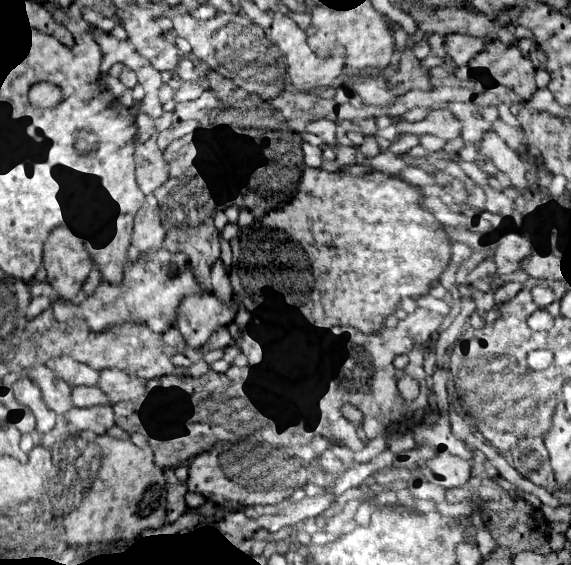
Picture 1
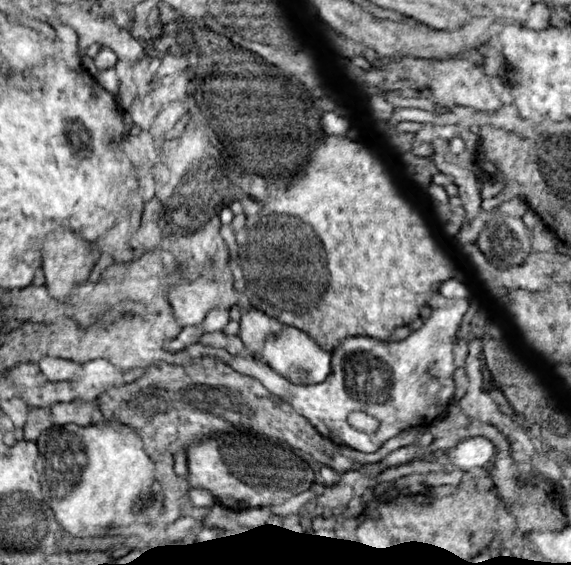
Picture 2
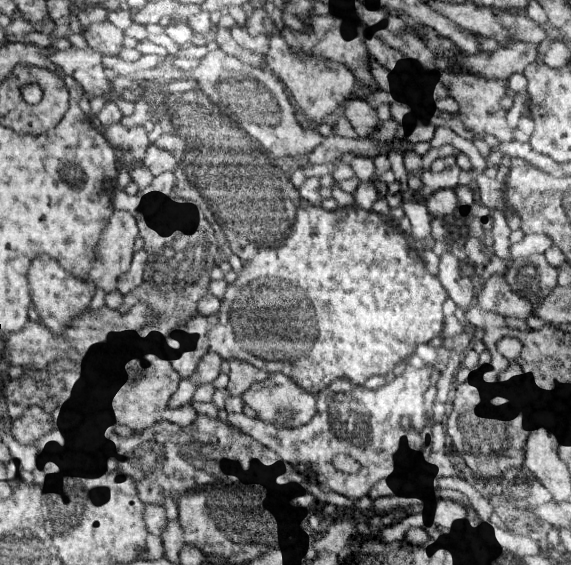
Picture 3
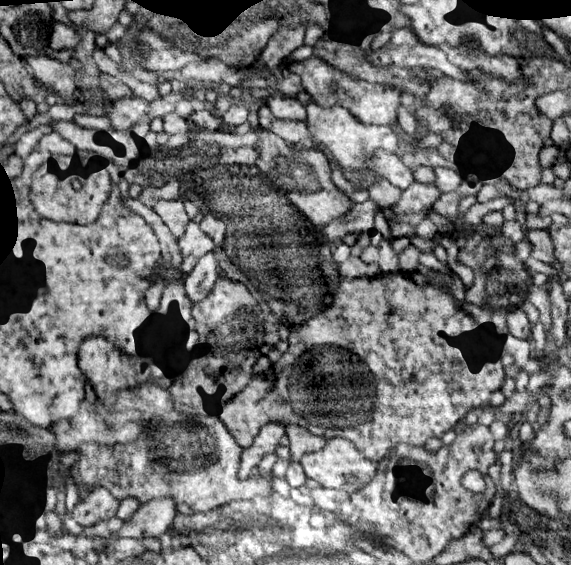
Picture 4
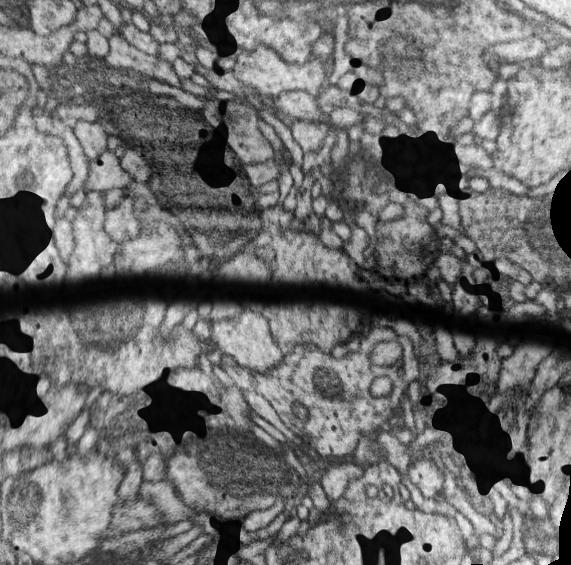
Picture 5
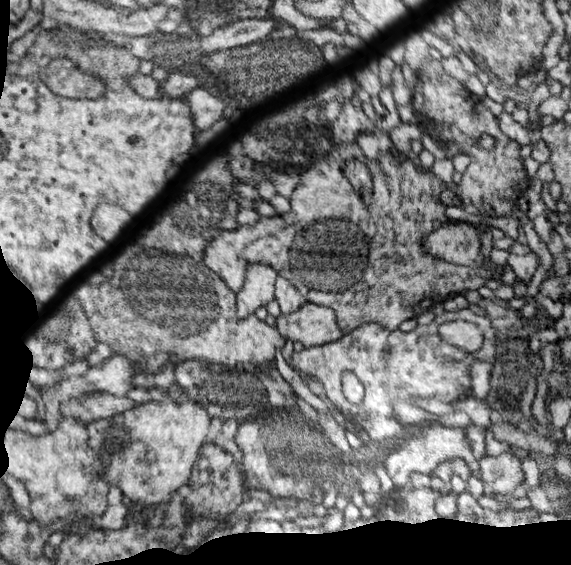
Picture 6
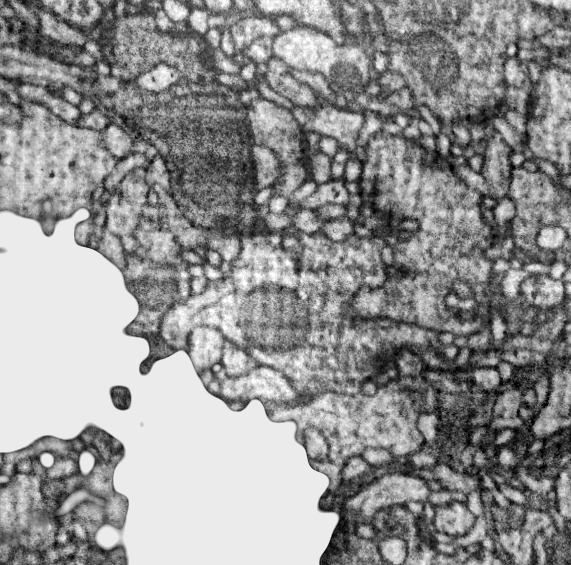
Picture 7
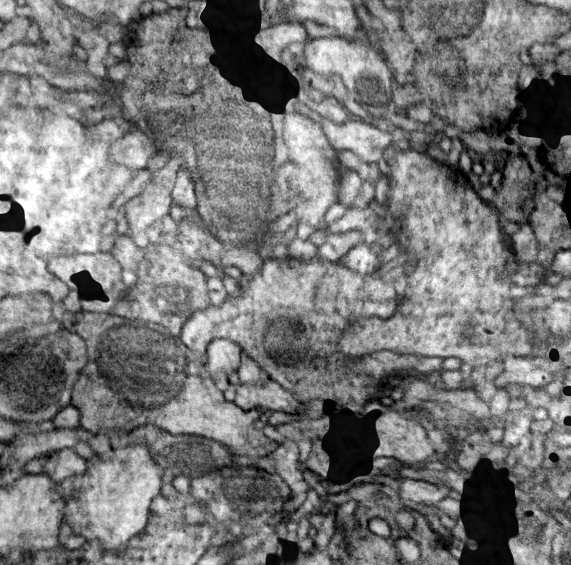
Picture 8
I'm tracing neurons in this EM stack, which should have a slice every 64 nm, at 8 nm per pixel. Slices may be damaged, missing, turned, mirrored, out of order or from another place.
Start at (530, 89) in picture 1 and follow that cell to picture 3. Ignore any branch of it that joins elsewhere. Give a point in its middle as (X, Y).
(481, 102)

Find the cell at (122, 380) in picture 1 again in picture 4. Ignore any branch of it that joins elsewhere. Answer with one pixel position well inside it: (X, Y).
(155, 518)

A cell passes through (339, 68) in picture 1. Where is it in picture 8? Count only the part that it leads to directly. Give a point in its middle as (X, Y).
(366, 74)

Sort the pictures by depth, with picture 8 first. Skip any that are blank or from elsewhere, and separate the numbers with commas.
8, 7, 6, 5, 4, 3, 2, 1

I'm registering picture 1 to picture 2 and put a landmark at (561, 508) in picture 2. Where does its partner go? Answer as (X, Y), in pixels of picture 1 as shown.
(544, 534)

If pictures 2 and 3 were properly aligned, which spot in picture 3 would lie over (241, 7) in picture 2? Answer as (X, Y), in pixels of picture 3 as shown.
(230, 86)

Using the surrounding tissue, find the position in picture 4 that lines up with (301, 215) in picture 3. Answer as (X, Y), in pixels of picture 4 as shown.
(351, 281)

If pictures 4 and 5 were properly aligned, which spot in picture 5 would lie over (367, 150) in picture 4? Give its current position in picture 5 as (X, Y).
(290, 93)

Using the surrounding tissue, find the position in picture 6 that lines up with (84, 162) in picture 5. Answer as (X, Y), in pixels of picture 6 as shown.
(202, 129)

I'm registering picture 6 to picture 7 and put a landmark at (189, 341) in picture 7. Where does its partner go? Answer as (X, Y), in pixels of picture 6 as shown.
(239, 271)

